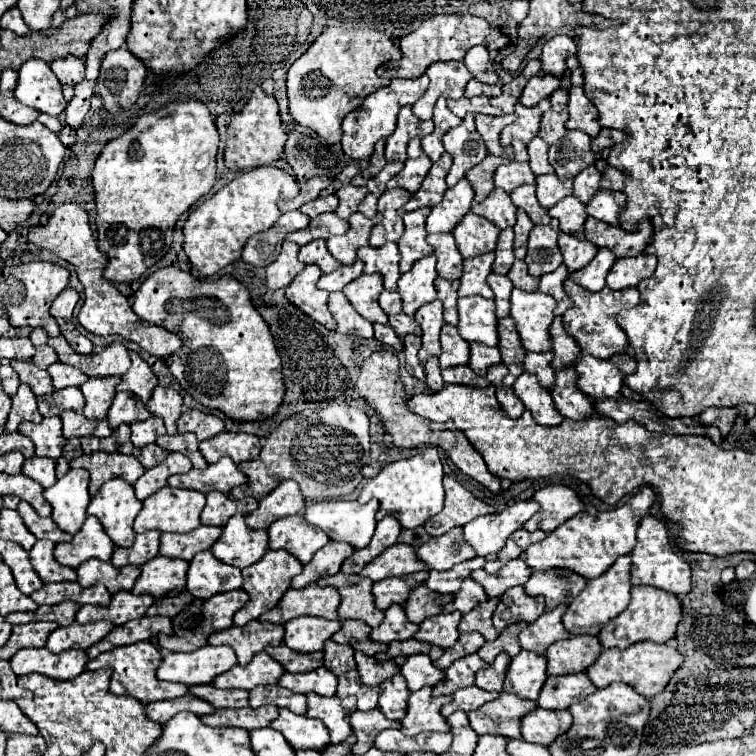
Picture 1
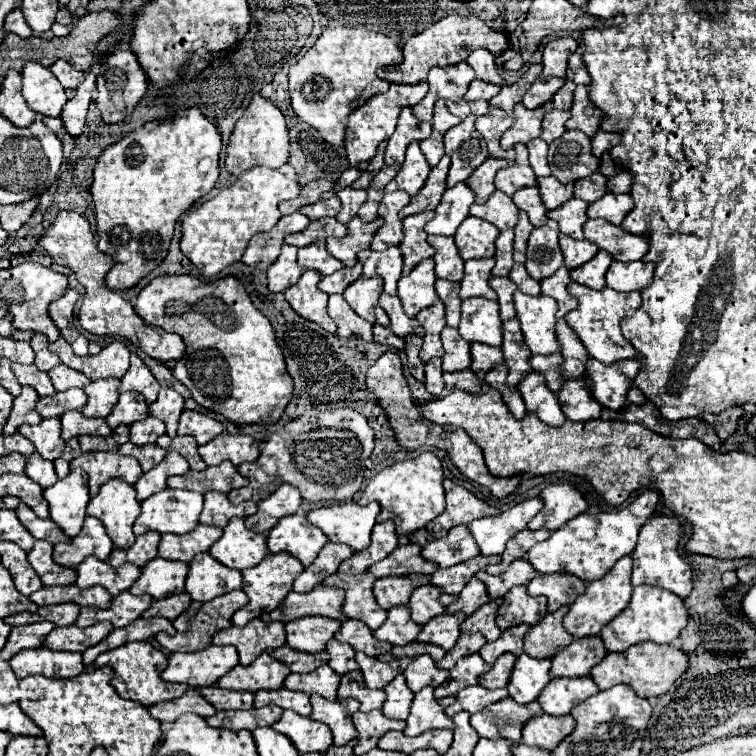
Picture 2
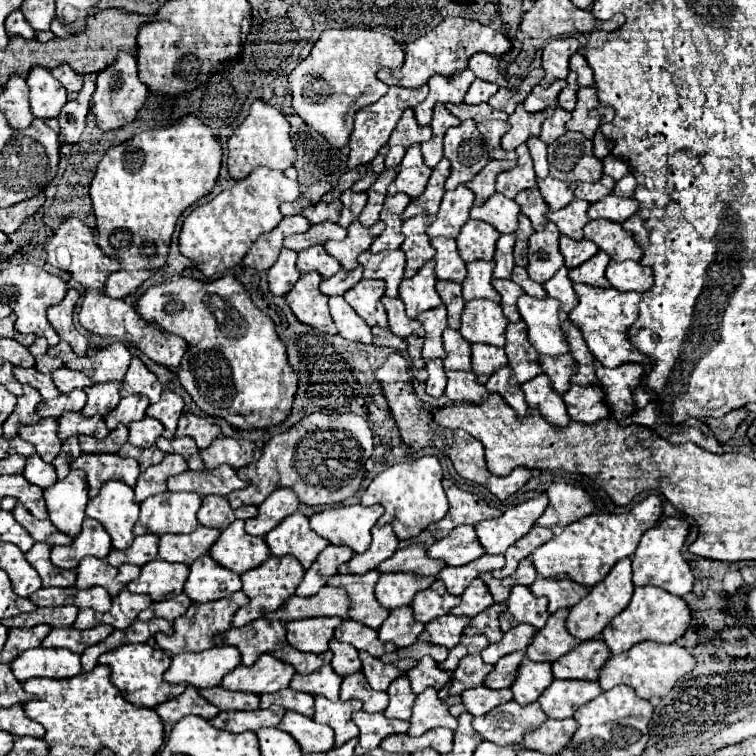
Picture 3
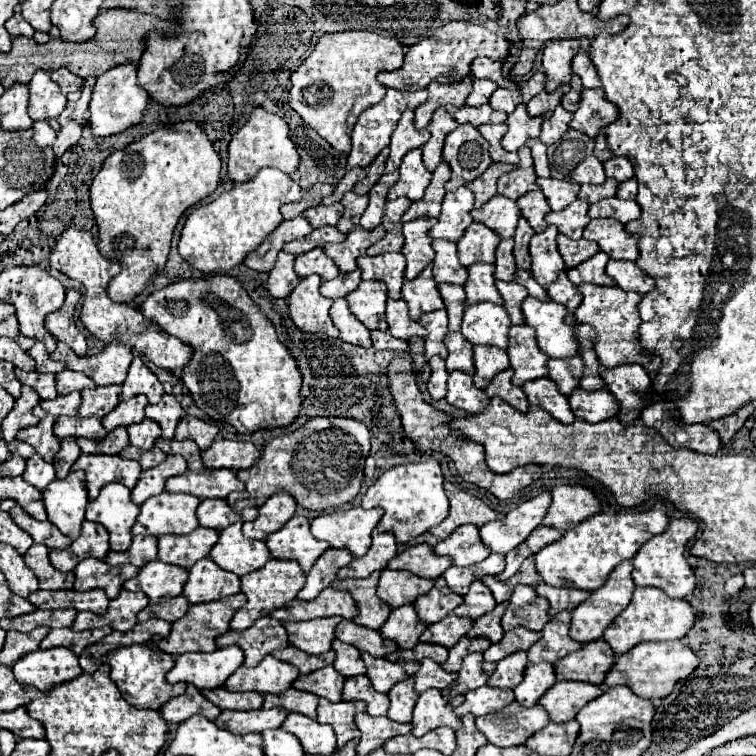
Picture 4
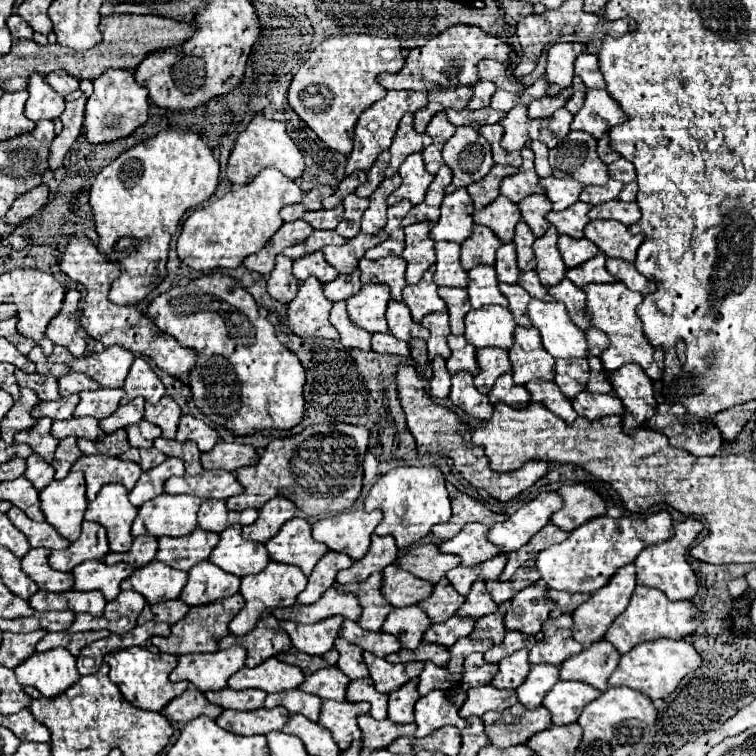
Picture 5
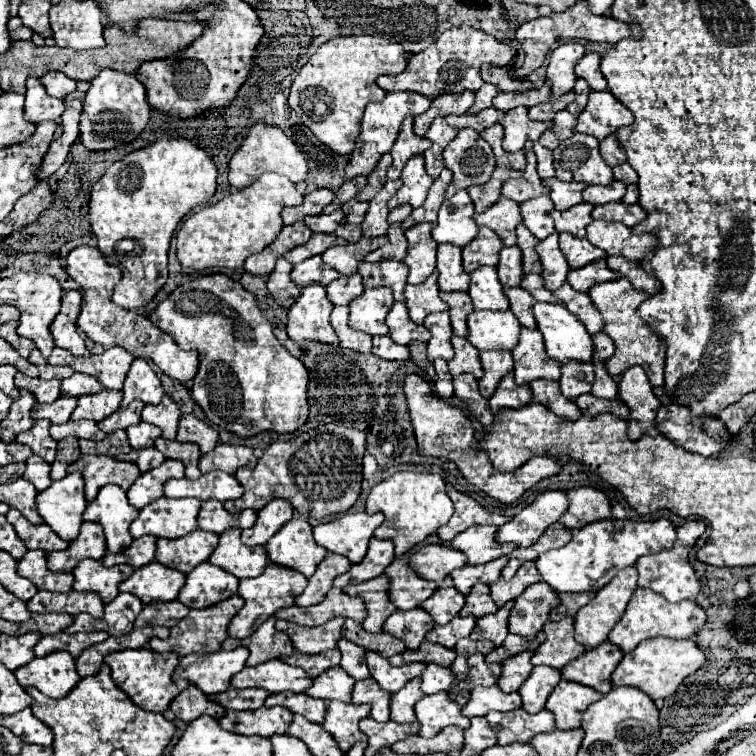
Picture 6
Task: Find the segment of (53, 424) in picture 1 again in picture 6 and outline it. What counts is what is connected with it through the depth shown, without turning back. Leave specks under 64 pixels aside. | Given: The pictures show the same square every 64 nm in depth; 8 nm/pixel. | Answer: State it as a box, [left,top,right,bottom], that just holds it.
[16,420,56,464]

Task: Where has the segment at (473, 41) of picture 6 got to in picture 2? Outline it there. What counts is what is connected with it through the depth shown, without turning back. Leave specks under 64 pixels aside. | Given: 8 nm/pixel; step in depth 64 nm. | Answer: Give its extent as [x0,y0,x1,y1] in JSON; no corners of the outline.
[378,16,508,84]

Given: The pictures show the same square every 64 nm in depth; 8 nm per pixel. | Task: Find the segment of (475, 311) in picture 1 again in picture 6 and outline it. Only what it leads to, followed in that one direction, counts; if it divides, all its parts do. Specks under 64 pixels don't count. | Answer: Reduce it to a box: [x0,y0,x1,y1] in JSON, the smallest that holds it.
[468,312,520,350]

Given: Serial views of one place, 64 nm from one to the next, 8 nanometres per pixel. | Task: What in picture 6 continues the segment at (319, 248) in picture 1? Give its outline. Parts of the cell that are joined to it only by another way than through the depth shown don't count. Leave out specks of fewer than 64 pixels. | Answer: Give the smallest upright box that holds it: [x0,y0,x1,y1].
[292,256,340,288]

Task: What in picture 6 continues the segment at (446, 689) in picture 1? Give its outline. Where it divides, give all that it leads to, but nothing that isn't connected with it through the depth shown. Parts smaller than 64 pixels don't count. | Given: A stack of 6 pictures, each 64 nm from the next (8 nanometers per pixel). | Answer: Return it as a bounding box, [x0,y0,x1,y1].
[468,654,502,686]

